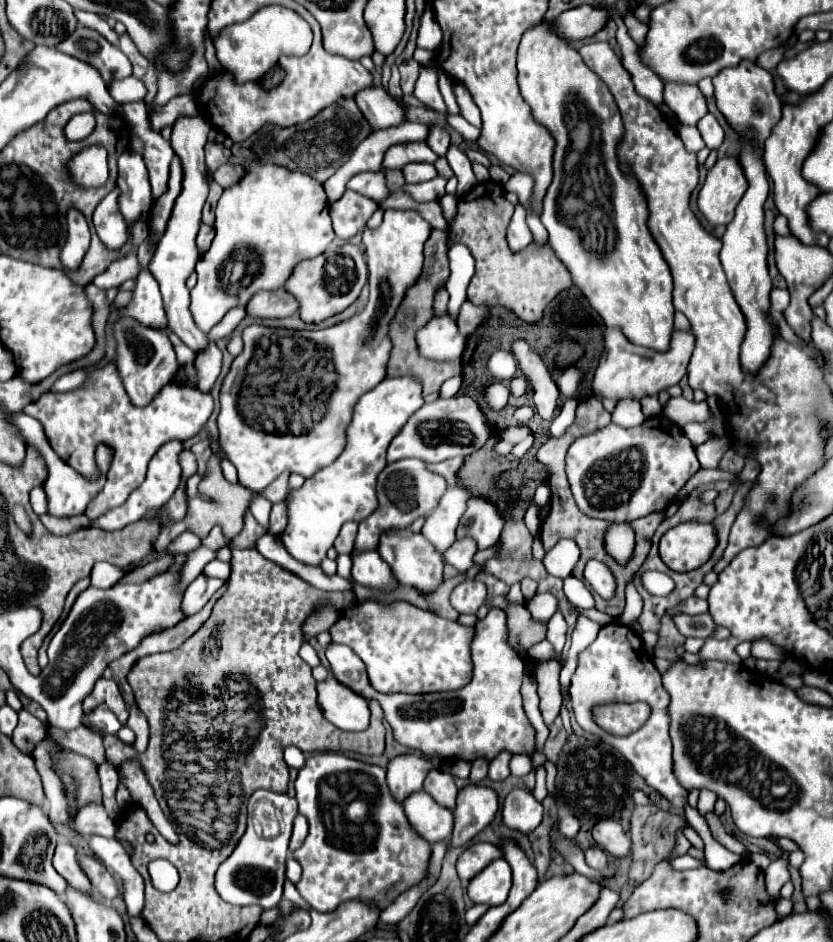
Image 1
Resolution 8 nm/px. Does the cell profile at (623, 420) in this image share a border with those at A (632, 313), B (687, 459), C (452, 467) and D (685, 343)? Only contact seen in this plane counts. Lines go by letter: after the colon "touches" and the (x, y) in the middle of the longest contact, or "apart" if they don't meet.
A: apart
B: touches (627, 427)
C: apart
D: touches (629, 399)

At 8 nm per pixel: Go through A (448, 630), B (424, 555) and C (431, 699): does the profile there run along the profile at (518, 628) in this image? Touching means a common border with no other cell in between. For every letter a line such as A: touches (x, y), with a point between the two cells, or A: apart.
A: apart
B: apart
C: touches (506, 626)

